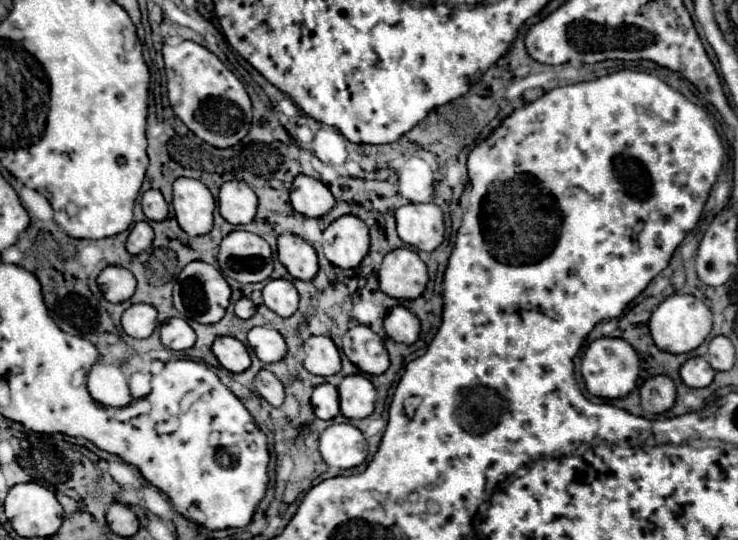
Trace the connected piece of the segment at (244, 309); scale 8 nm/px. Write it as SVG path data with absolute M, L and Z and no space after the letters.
M240 299L236 305L234 305L234 313L240 317L240 319L250 319L256 311L256 305L250 301L250 299Z

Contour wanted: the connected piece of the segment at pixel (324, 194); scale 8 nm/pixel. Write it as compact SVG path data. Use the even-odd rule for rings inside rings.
M298 175L292 183L290 203L302 215L326 215L334 207L334 197L318 179Z

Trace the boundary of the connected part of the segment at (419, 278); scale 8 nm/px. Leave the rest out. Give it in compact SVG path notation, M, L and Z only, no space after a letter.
M402 247L384 257L378 281L380 289L394 299L416 299L428 283L428 273L418 253Z

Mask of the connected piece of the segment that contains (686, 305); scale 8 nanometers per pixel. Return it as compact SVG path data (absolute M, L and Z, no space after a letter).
M670 295L666 297L656 311L650 317L650 335L654 339L654 343L668 353L688 353L692 349L696 349L708 335L712 329L712 313L708 311L708 307L696 299L694 295Z

